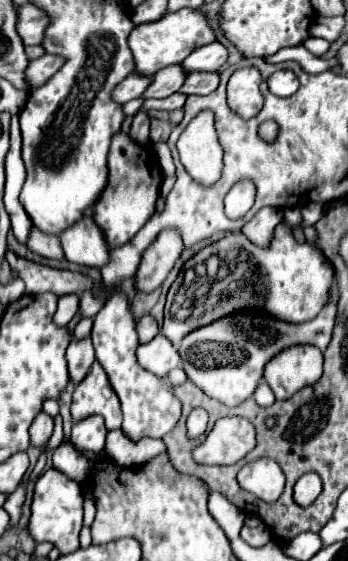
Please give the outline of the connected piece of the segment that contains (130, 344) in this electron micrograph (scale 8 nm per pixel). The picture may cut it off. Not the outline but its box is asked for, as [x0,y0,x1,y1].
[91,293,181,441]

